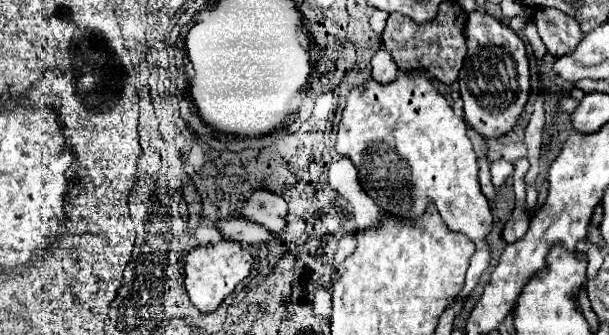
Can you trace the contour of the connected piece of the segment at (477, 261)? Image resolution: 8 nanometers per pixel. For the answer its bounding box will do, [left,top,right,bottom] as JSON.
[462,243,490,297]

